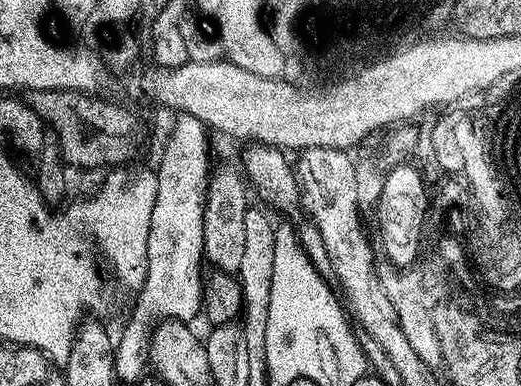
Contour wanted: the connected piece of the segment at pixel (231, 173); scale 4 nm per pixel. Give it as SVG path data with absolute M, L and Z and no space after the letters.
M231 166L217 167L210 173L204 206L204 259L221 272L238 273L246 247L245 214L249 188L242 173Z

